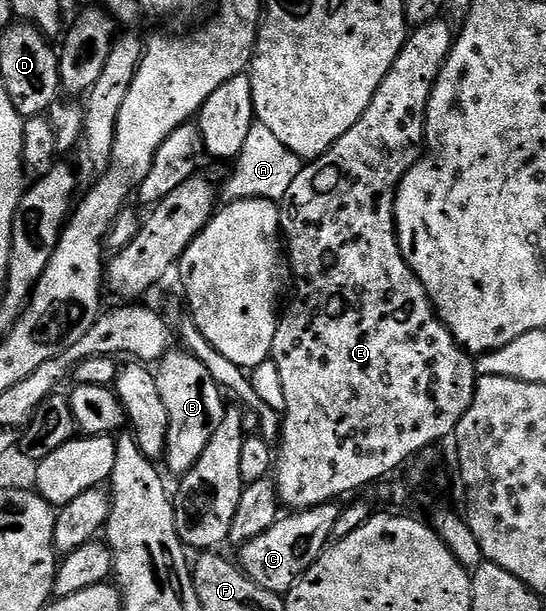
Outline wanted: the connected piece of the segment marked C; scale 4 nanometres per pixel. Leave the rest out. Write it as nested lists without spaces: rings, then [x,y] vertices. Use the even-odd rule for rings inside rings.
[[[336,502],[320,504],[316,508],[305,508],[284,514],[277,519],[270,530],[258,534],[239,549],[238,563],[246,575],[258,586],[271,592],[287,594],[296,585],[297,580],[314,566],[314,562],[332,540],[334,522],[338,522],[341,505]]]

